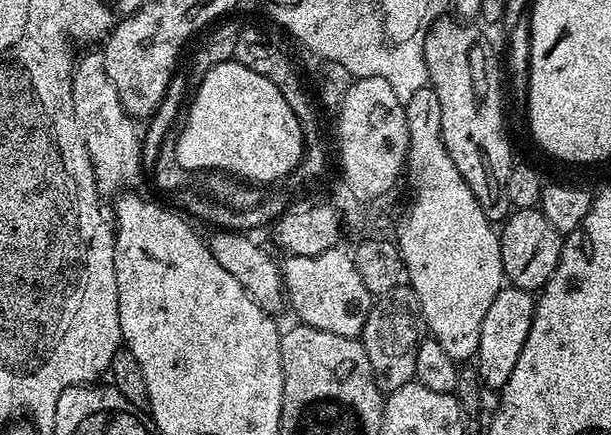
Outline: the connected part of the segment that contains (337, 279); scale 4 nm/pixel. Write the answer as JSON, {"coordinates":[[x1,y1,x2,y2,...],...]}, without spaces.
{"coordinates":[[337,247,334,249,327,249,324,253,319,253,316,257,302,257,299,255,288,255,285,256,285,261,282,261,282,272,284,274,284,296,290,309,293,309,297,313,299,320,305,325,310,327,318,327,322,331,330,331,334,335,342,335,343,337,354,337,359,338,362,327,366,323,366,315,370,315,374,304,374,294,370,291,366,291,365,285,362,283,362,279,358,275,358,271,354,267,352,262,352,253,346,251,343,253,343,248]]}

